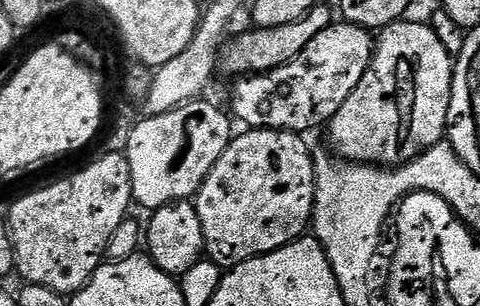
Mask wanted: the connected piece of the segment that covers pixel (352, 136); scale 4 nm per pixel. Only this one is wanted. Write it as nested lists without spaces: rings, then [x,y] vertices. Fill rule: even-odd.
[[[402,19],[380,30],[375,41],[373,59],[363,79],[347,95],[343,107],[327,126],[329,141],[336,156],[350,163],[368,163],[378,167],[396,167],[414,161],[420,153],[442,144],[447,133],[447,115],[453,86],[454,54],[447,51],[432,24]]]

